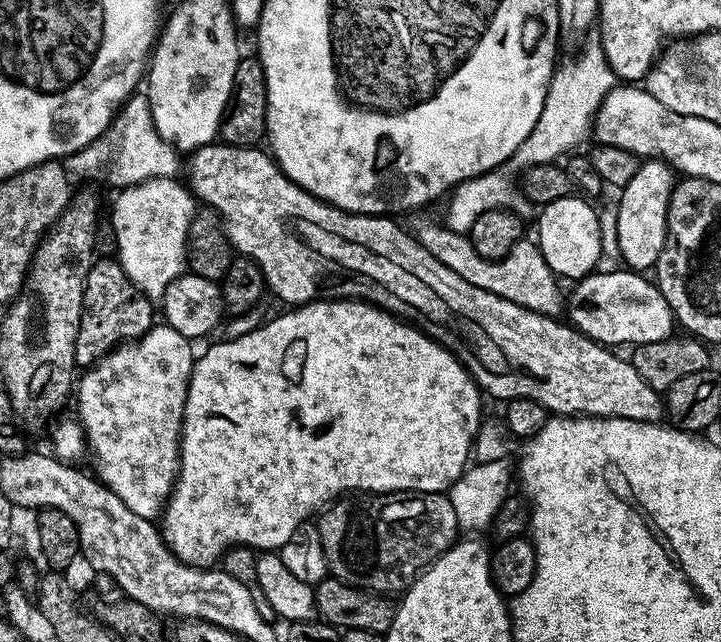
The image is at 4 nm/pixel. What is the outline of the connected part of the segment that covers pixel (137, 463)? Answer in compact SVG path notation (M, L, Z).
M160 322L149 328L139 340L125 342L97 360L83 373L84 377L79 377L74 392L75 399L80 399L78 418L84 426L86 448L96 459L95 475L100 483L118 494L134 514L150 521L155 521L163 513L180 471L180 431L184 428L193 363L190 341L178 334L178 330Z

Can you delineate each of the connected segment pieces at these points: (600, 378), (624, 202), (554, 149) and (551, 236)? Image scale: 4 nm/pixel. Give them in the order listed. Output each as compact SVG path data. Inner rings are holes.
M213 142L197 148L195 152L191 153L189 160L192 161L189 164L187 161L186 164L186 172L187 170L189 172L186 184L193 197L197 201L203 202L211 208L215 208L220 213L223 217L223 223L226 225L228 240L232 244L233 249L239 255L246 256L248 259L256 262L262 270L265 285L270 289L271 295L273 292L278 299L285 300L285 305L299 306L301 304L311 304L317 297L367 300L368 303L375 304L377 308L383 308L384 311L393 313L415 324L417 328L427 332L429 336L451 348L463 360L465 367L475 377L476 383L480 385L481 389L487 395L489 392L490 395L497 396L501 402L517 400L523 396L531 396L542 407L547 408L549 413L555 414L556 416L618 416L630 418L631 420L651 420L653 422L661 419L661 393L651 388L642 378L642 374L638 374L636 367L625 359L625 357L623 360L622 357L615 356L612 353L615 351L611 347L602 345L597 340L592 340L589 336L581 334L571 323L565 322L563 324L563 319L554 316L544 316L540 312L532 312L530 309L518 306L498 294L487 292L478 286L474 286L470 282L466 282L466 278L462 278L454 270L450 270L450 266L446 266L440 262L434 254L430 254L430 250L426 250L420 245L415 235L409 229L407 232L406 229L399 228L392 221L395 219L391 215L363 216L357 212L344 212L341 208L336 208L324 200L320 200L317 196L311 196L305 188L298 187L295 182L288 179L288 176L280 169L280 165L276 163L275 159L260 146L239 148L233 144Z
M648 158L641 163L634 178L619 189L620 204L615 205L616 247L619 255L624 255L629 269L652 270L660 261L668 237L668 203L677 183L678 176L672 165L659 158Z
M593 42L584 48L584 53L581 56L573 58L569 64L561 63L556 71L552 74L552 80L548 83L548 93L546 94L546 102L542 106L542 114L538 118L538 122L534 126L534 130L530 130L530 134L526 134L526 142L522 142L522 146L518 146L518 150L508 159L506 167L493 168L491 172L486 172L482 176L475 176L466 182L462 182L456 188L453 188L450 195L447 197L448 213L442 217L443 223L450 230L455 232L471 233L475 220L480 215L486 214L486 210L494 210L495 208L506 208L515 206L517 209L524 210L524 207L529 207L530 201L523 191L518 187L518 176L514 173L519 173L521 170L533 168L535 164L550 164L559 161L560 155L571 153L572 147L575 144L583 142L594 128L594 121L597 110L602 106L602 102L606 98L609 90L616 87L618 77L612 71L610 62L606 58L604 49L599 43Z
M573 194L566 198L558 198L539 209L540 236L538 235L538 243L544 255L544 261L557 277L579 278L595 272L600 256L605 255L604 239L600 233L600 217L597 209L592 209L587 203L589 201L583 195Z

